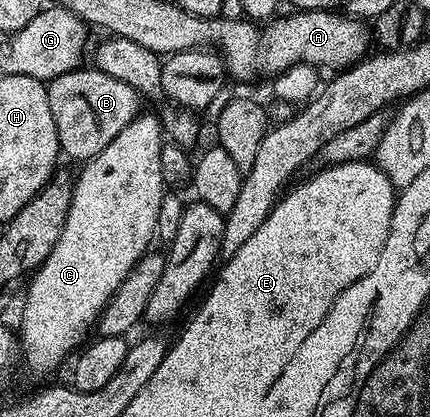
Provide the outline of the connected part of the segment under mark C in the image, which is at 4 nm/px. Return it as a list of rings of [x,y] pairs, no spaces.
[[[139,114],[130,124],[123,126],[123,130],[119,130],[117,137],[98,156],[84,161],[82,168],[85,169],[81,176],[79,172],[75,180],[71,210],[67,212],[67,222],[63,222],[63,234],[59,234],[55,250],[51,250],[49,257],[28,281],[29,289],[25,292],[25,305],[21,308],[19,352],[23,364],[31,371],[55,371],[86,343],[85,335],[94,331],[101,311],[115,290],[119,290],[123,278],[127,278],[129,271],[150,251],[152,244],[149,243],[154,243],[157,230],[155,218],[159,218],[159,202],[167,195],[165,168],[161,165],[161,140],[161,117]]]

